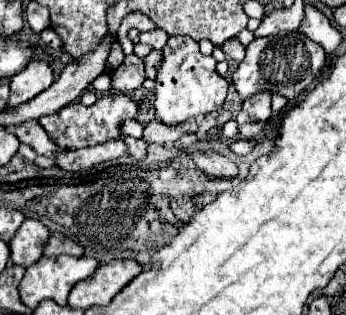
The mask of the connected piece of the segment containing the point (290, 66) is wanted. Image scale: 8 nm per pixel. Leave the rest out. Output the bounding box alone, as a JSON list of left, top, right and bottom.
[231,31,325,99]

